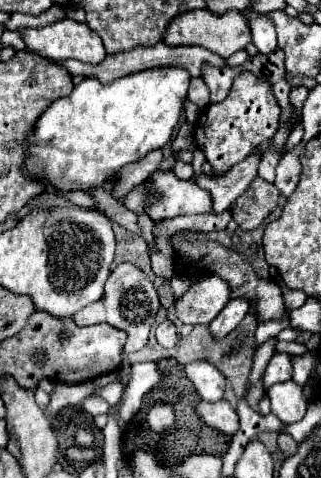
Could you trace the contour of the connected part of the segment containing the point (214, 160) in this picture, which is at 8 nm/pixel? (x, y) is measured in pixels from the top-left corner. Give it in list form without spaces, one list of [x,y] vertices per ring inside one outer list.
[[[245,71],[245,73],[237,75],[237,79],[233,79],[233,87],[229,89],[229,95],[221,103],[215,103],[201,113],[199,121],[195,123],[195,145],[205,155],[207,163],[213,167],[213,175],[217,175],[217,177],[225,175],[235,163],[245,159],[255,147],[269,141],[277,133],[279,115],[281,115],[281,107],[279,107],[277,99],[273,97],[269,83],[263,81],[261,77]]]

